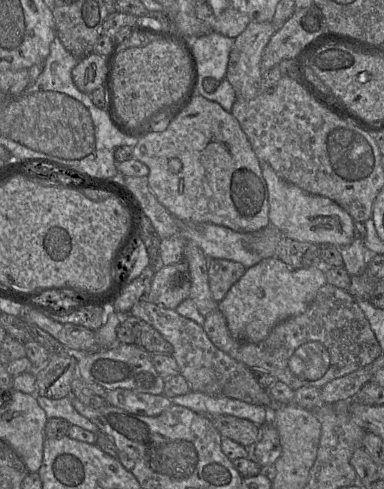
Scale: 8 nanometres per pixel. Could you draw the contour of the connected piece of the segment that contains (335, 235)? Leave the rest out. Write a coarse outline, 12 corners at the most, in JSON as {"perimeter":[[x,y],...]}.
{"perimeter":[[260,161],[270,225],[286,238],[335,247],[355,238],[329,198]]}

